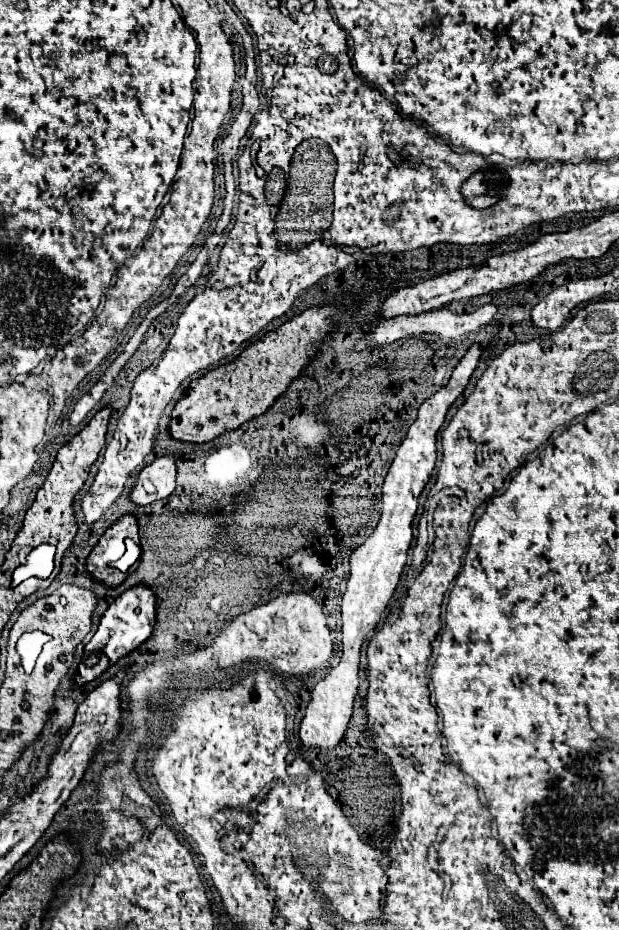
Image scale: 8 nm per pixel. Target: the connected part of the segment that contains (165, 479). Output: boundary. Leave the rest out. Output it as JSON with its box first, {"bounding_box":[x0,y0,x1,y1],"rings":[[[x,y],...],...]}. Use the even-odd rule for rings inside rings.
{"bounding_box":[131,454,177,506],"rings":[[[165,454],[161,458],[155,458],[153,464],[145,466],[139,472],[137,484],[131,492],[131,500],[137,506],[147,506],[155,500],[163,500],[175,490],[175,478],[177,478],[177,456]]]}

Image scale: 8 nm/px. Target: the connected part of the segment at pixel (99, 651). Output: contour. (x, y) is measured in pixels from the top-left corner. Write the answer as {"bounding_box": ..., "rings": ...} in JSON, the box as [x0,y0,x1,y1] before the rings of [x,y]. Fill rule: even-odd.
{"bounding_box":[85,584,157,672],"rings":[[[137,584],[135,588],[125,590],[121,596],[115,598],[115,602],[111,602],[111,606],[101,616],[97,632],[93,634],[91,642],[85,646],[85,654],[97,654],[101,660],[101,664],[97,664],[97,670],[101,666],[103,672],[105,664],[115,664],[121,656],[135,650],[141,642],[145,642],[153,634],[155,614],[157,614],[155,604],[157,604],[155,590],[145,584]]]}

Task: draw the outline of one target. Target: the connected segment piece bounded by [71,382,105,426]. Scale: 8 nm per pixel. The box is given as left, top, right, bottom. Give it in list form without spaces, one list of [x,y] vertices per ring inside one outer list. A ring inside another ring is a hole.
[[[97,382],[97,384],[91,388],[91,392],[87,392],[85,396],[81,396],[81,398],[77,400],[77,404],[75,404],[75,408],[73,408],[73,414],[71,414],[71,426],[79,426],[79,424],[83,422],[83,418],[93,410],[93,406],[101,400],[103,390],[105,390],[105,388],[101,388],[101,386],[105,386],[105,384],[103,384],[103,382]]]

